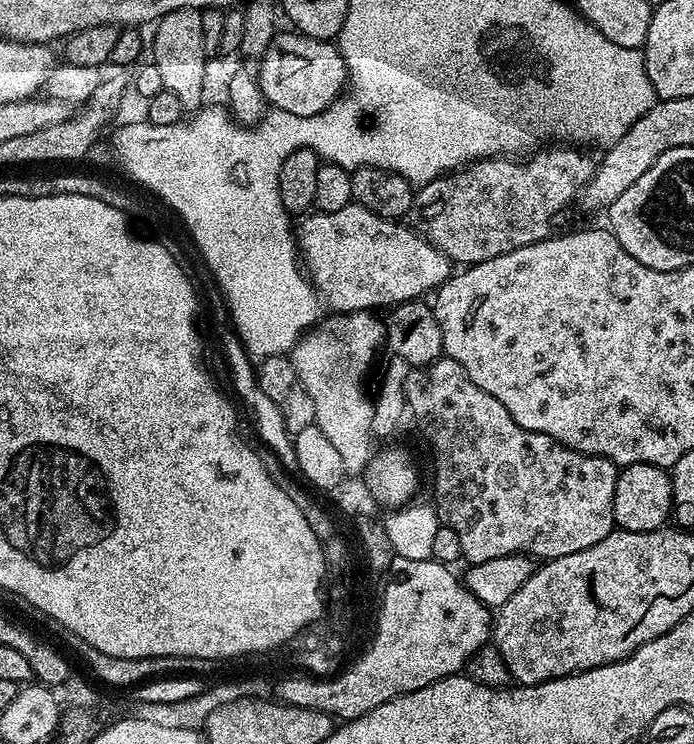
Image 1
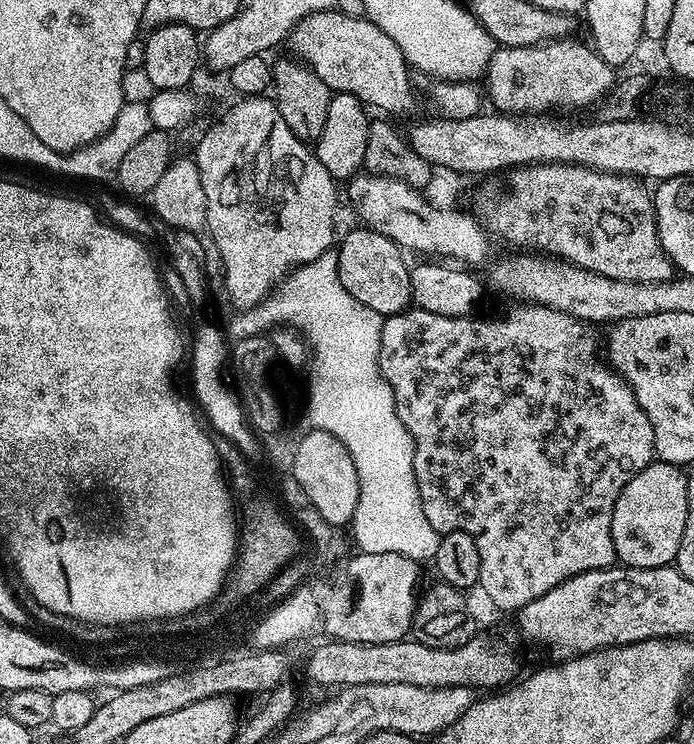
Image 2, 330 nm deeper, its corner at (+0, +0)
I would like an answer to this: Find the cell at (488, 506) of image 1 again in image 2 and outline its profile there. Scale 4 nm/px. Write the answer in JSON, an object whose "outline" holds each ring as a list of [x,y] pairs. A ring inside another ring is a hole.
{"outline":[[[524,302],[516,307],[520,308],[510,309],[497,320],[476,320],[475,315],[443,316],[412,306],[393,316],[383,317],[380,326],[380,373],[394,394],[398,418],[414,442],[414,478],[418,482],[426,522],[441,534],[465,532],[474,538],[480,563],[479,591],[488,595],[494,607],[512,614],[519,613],[520,609],[534,602],[534,598],[542,598],[542,594],[578,574],[610,568],[617,563],[612,541],[614,502],[618,502],[618,494],[622,494],[626,482],[630,482],[630,478],[647,464],[653,463],[656,456],[654,426],[650,426],[650,420],[642,406],[638,406],[624,379],[605,361],[605,365],[600,361],[602,344],[596,341],[597,329],[562,310],[547,308],[545,304]]]}

